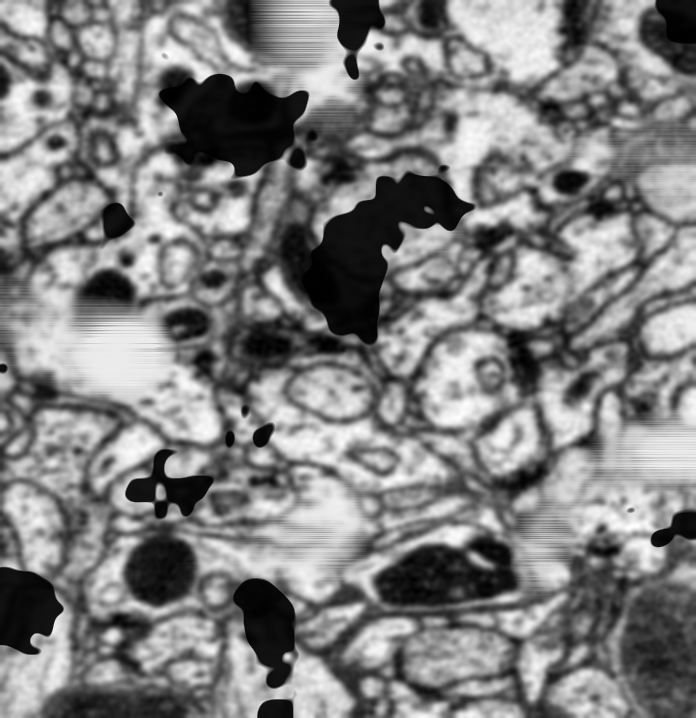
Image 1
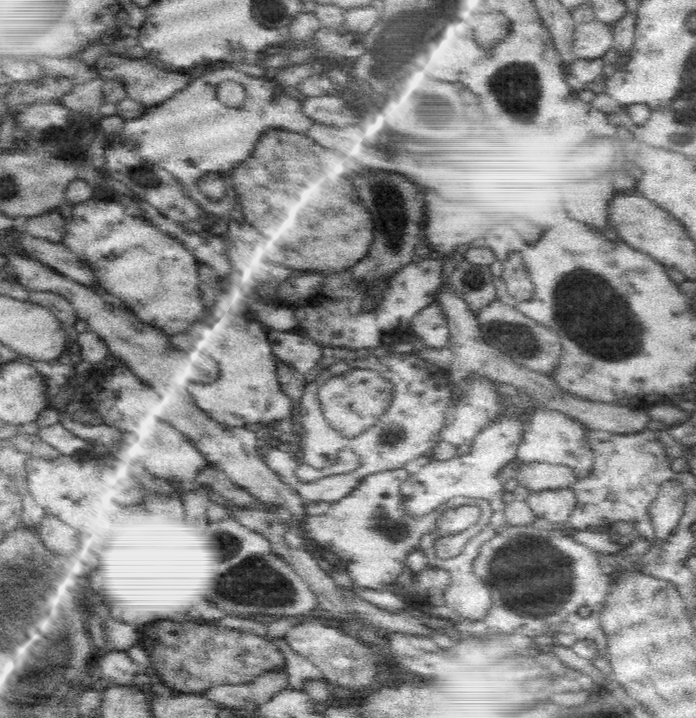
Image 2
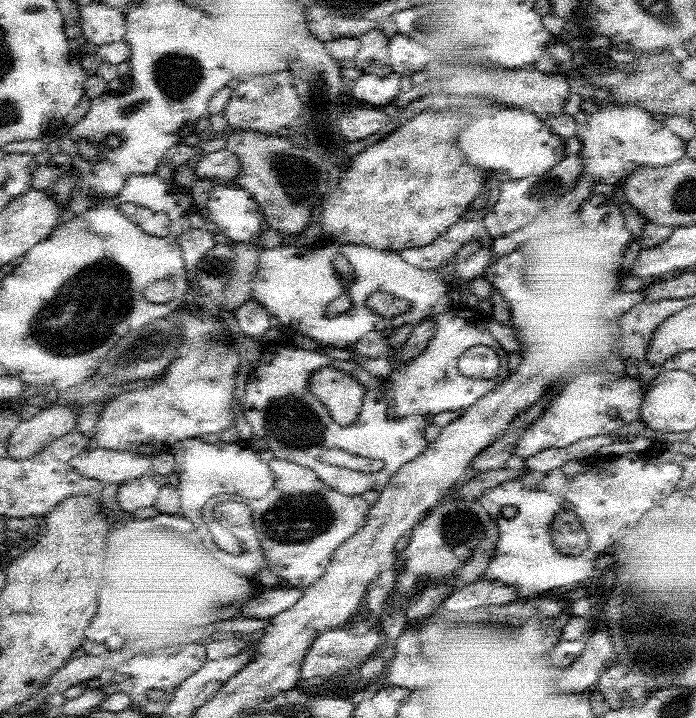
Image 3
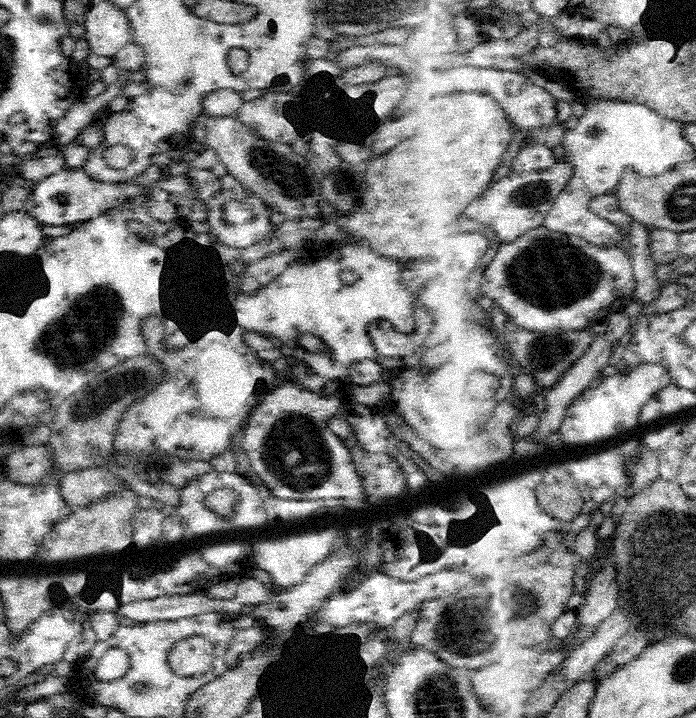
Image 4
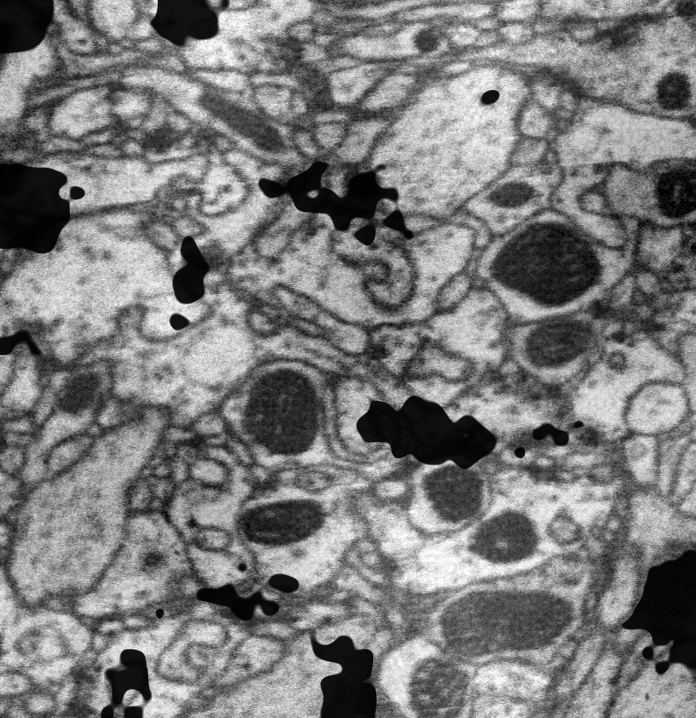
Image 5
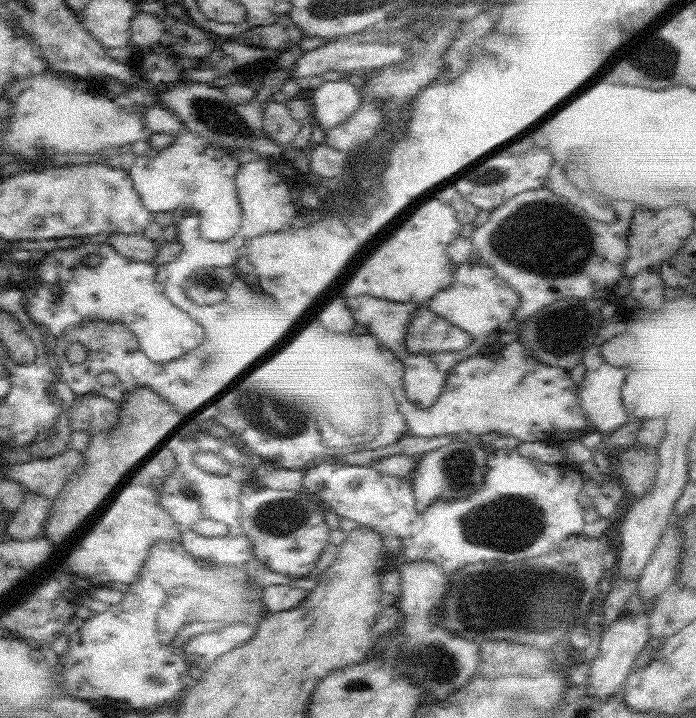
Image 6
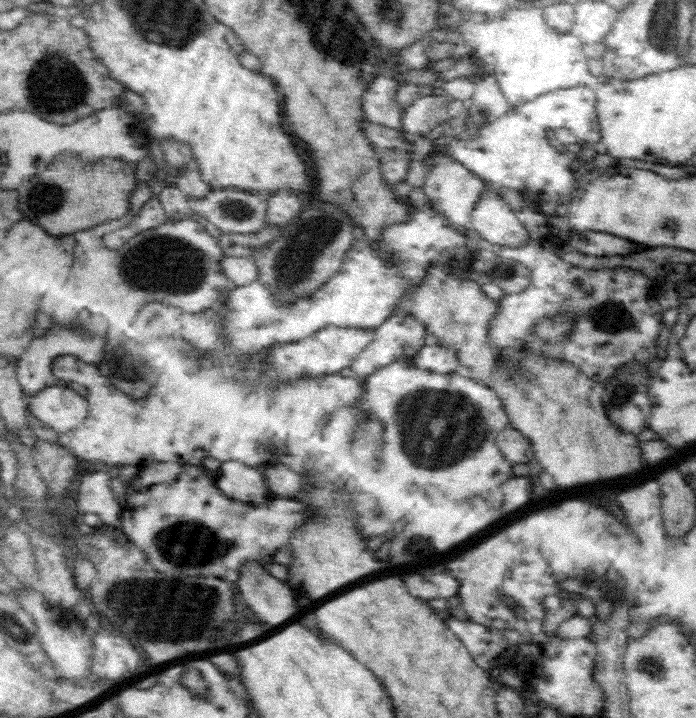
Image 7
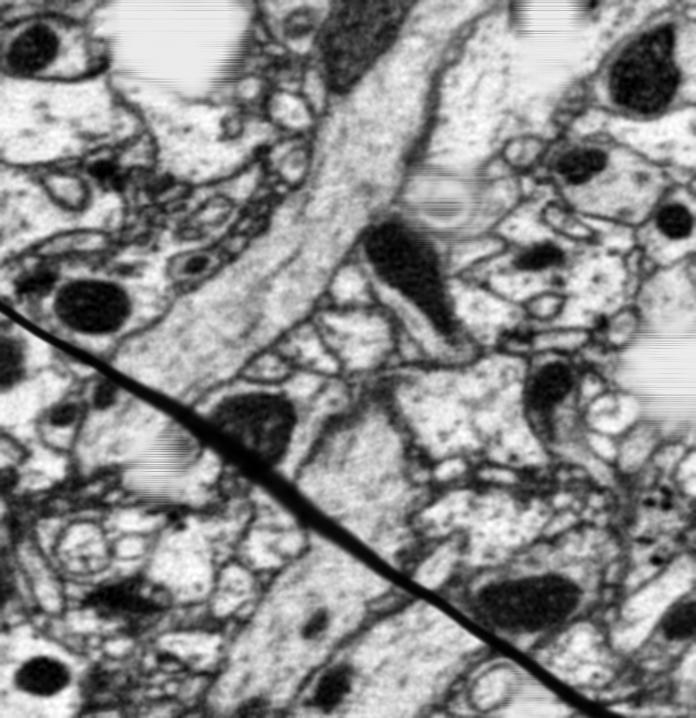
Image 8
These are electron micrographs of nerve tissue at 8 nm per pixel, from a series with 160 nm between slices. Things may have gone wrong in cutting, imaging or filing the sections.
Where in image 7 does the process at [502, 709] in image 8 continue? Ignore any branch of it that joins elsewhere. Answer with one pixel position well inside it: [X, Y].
[166, 705]

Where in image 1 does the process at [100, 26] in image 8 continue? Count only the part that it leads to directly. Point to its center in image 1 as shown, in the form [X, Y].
[96, 41]

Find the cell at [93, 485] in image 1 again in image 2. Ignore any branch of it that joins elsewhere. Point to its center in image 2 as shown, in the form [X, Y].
[547, 437]

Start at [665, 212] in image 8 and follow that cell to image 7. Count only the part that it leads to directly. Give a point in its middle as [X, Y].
[43, 259]

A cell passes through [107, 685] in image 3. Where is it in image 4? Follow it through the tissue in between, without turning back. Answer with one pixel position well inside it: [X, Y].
[164, 696]

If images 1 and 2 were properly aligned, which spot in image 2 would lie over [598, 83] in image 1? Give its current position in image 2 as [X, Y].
[103, 75]

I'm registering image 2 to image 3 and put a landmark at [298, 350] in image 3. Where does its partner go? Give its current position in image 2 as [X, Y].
[391, 358]

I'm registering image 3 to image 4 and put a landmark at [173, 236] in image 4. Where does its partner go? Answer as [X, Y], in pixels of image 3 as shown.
[170, 218]

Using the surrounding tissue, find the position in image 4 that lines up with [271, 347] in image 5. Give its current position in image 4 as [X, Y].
[277, 378]

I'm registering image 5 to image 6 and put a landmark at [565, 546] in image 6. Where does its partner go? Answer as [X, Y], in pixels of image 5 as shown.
[561, 558]

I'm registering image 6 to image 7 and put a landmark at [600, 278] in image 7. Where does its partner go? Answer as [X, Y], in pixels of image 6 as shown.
[113, 280]

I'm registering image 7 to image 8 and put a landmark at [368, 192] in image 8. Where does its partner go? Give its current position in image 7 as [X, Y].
[334, 197]

